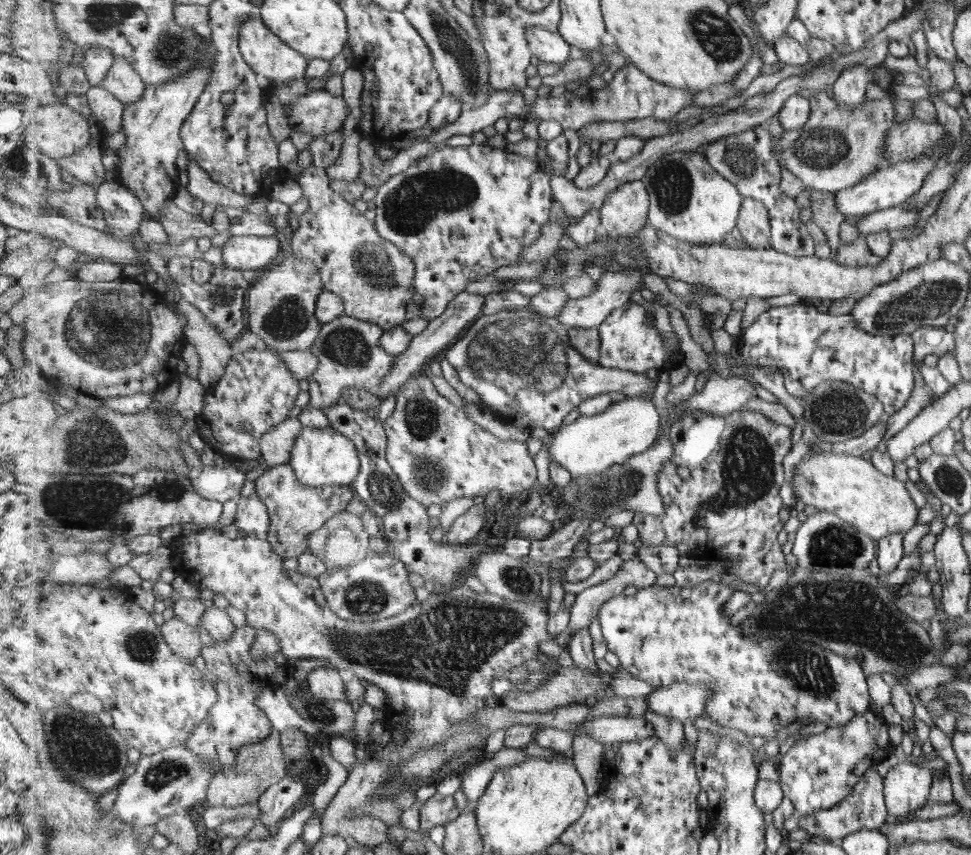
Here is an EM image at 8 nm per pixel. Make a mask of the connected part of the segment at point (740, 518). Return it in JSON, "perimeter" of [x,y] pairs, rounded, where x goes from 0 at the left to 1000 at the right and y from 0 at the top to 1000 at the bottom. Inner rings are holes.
{"perimeter":[[[766,476],[762,481],[757,480],[748,485],[732,484],[724,480],[708,482],[699,494],[693,496],[689,505],[693,513],[695,533],[691,540],[685,543],[677,564],[685,586],[685,601],[673,604],[658,599],[651,607],[661,636],[694,639],[699,634],[706,635],[716,647],[722,647],[733,658],[754,658],[754,671],[763,680],[791,690],[791,683],[800,667],[813,667],[802,634],[802,622],[807,619],[802,599],[808,592],[802,573],[811,564],[806,538],[815,529],[817,520],[815,504],[814,499],[801,496],[785,483]],[[699,545],[705,545],[711,550],[710,560],[699,558]]]}

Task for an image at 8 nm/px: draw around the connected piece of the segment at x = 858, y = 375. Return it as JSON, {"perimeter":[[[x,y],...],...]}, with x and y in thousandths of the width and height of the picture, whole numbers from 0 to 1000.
{"perimeter":[[[818,354],[812,358],[794,359],[779,371],[774,382],[769,382],[762,402],[765,425],[781,430],[800,429],[806,435],[807,450],[817,464],[829,465],[841,455],[846,447],[860,444],[872,447],[881,454],[898,461],[908,473],[910,484],[927,478],[940,455],[939,395],[935,391],[920,393],[900,392],[885,382],[878,368],[846,366],[837,357]]]}

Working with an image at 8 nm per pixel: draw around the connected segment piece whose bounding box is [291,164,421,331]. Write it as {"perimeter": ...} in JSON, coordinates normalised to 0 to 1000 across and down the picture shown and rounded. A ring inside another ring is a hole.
{"perimeter":[[[320,192],[312,204],[308,204],[301,215],[311,223],[316,233],[318,243],[308,254],[307,268],[300,280],[301,292],[304,297],[314,298],[324,305],[331,315],[331,326],[337,340],[344,342],[353,349],[355,366],[376,377],[388,378],[395,386],[411,382],[419,374],[434,371],[434,359],[427,353],[427,320],[429,310],[425,303],[413,294],[409,284],[392,277],[388,270],[387,260],[380,257],[374,248],[367,246],[349,225],[339,220],[340,208],[335,195]]]}

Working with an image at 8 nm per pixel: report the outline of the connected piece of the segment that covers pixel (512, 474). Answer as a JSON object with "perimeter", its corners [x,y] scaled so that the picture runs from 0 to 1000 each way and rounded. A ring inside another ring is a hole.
{"perimeter":[[[428,437],[419,444],[409,461],[407,482],[393,491],[400,508],[401,543],[408,551],[413,566],[423,582],[432,585],[438,594],[450,589],[456,592],[469,582],[486,582],[489,579],[501,579],[512,573],[520,581],[523,578],[547,578],[553,567],[553,547],[549,531],[545,529],[542,517],[518,515],[489,495],[481,482],[469,476],[460,465],[450,458],[448,449],[438,439]]]}

